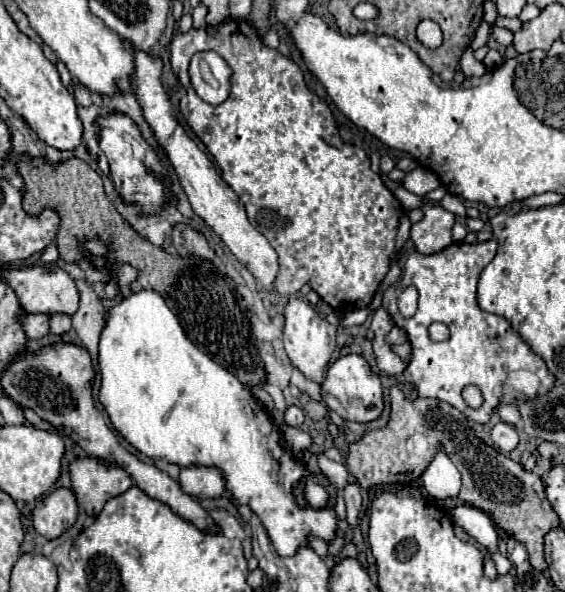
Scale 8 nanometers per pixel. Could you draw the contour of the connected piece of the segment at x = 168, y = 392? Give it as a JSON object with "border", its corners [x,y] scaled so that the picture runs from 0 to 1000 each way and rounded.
{"border":[[[154,405],[143,409],[143,419],[154,426],[154,436],[172,456],[189,456],[196,466],[196,473],[186,480],[186,500],[204,514],[189,524],[189,541],[175,578],[175,679],[186,686],[204,726],[264,774],[292,774],[317,787],[388,787],[398,801],[402,828],[412,831],[416,848],[444,855],[444,861],[462,875],[487,929],[497,939],[522,936],[526,922],[540,922],[543,902],[565,905],[582,916],[596,895],[593,861],[526,858],[515,828],[522,814],[543,804],[540,787],[497,753],[494,726],[480,716],[480,706],[451,676],[451,669],[441,666],[444,659],[430,652],[419,635],[412,635],[384,611],[377,611],[366,598],[349,591],[349,584],[327,568],[313,534],[292,514],[285,497],[242,493],[214,500],[204,470],[207,443],[193,436],[196,416],[186,405]]]}

